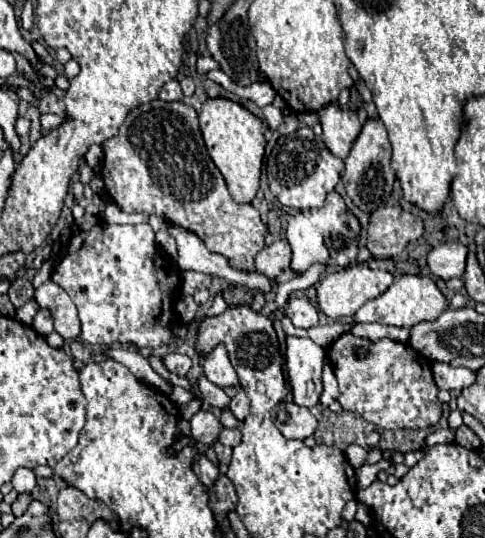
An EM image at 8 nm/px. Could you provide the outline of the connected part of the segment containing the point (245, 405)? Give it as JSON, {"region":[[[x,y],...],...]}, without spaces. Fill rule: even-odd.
{"region":[[[238,387],[238,393],[232,397],[230,411],[234,413],[234,417],[236,417],[238,421],[246,419],[248,411],[250,411],[250,399],[248,399],[248,395],[244,393],[244,389],[242,389],[242,387]]]}

